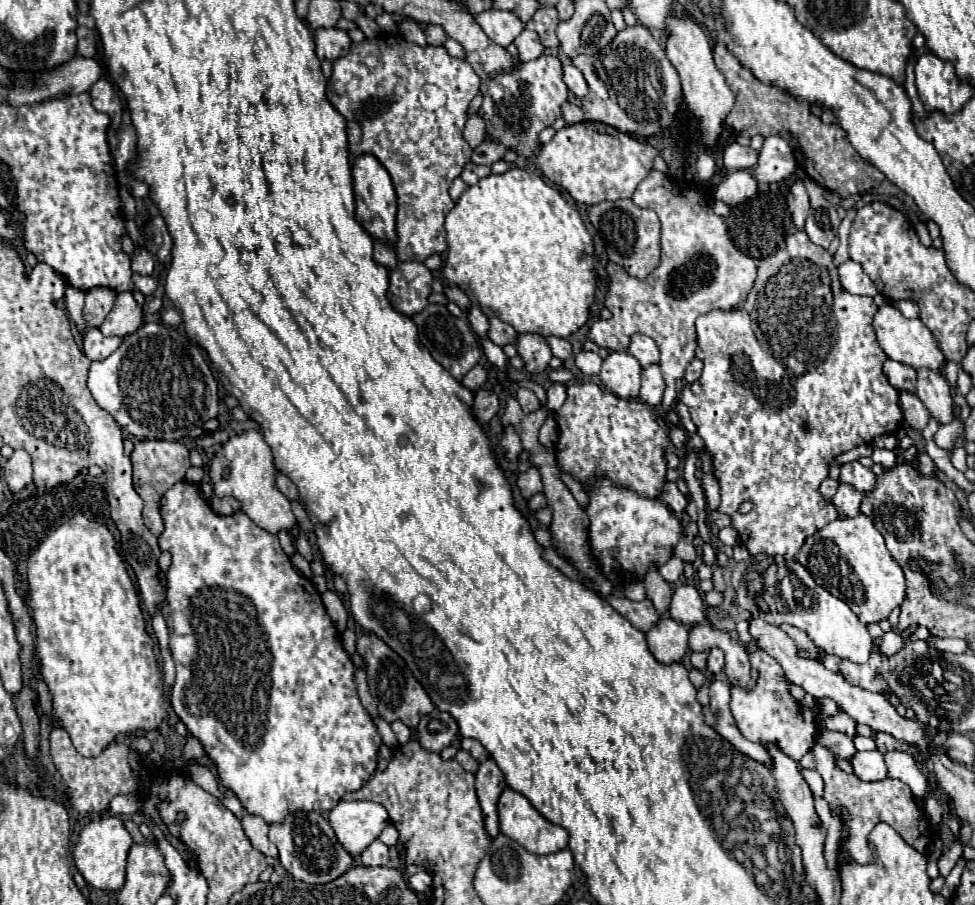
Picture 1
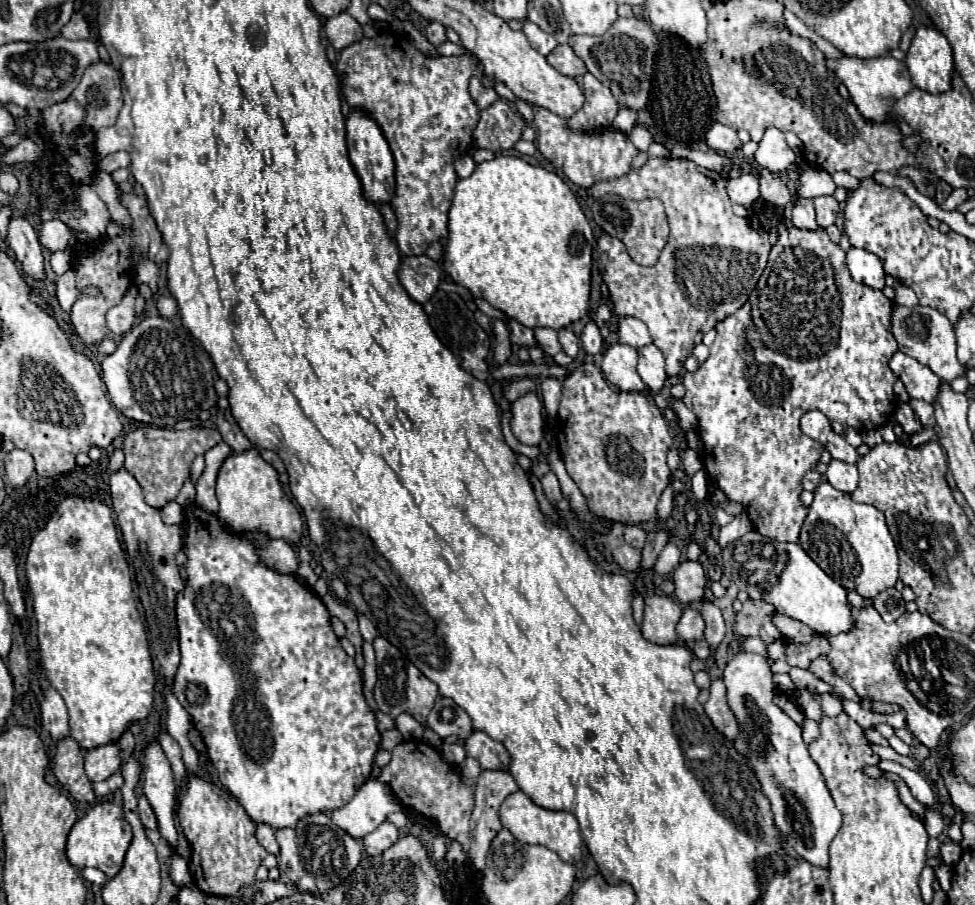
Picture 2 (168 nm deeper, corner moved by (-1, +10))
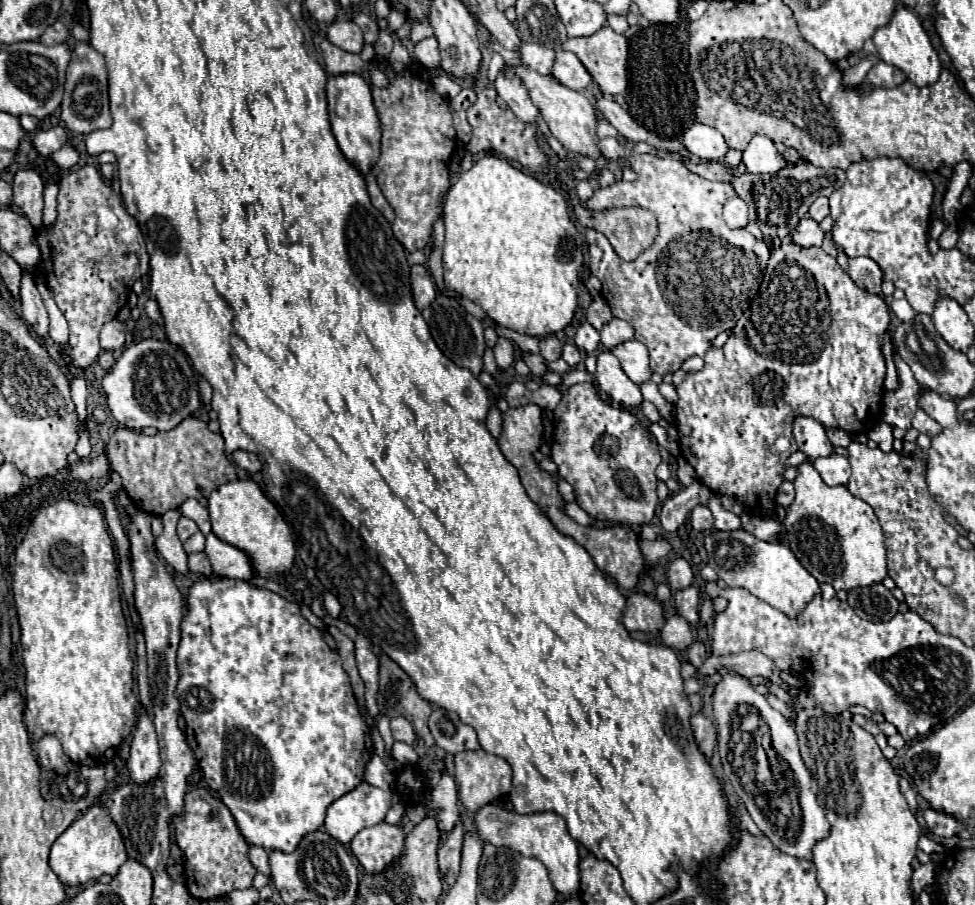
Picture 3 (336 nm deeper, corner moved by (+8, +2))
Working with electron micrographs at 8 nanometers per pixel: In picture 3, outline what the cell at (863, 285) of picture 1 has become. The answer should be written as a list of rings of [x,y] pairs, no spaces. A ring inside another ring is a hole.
[[[851,258],[849,260],[849,276],[851,280],[871,294],[881,294],[881,282],[883,282],[883,270],[879,264],[871,258]]]

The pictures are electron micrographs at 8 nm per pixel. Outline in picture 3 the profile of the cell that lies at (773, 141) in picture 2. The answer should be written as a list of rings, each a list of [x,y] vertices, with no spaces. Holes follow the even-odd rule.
[[[753,136],[747,150],[743,152],[743,162],[751,174],[775,174],[787,164],[777,152],[775,144],[765,136]]]

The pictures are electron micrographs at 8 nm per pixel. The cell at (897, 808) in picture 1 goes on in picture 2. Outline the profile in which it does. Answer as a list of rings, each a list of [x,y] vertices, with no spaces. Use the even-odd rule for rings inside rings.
[[[806,720],[806,726],[802,728],[802,734],[804,734],[804,742],[812,744],[814,740],[820,738],[820,726],[814,720]]]

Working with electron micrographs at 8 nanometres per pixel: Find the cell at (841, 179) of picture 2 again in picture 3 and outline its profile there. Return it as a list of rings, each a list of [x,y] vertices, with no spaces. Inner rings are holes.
[[[603,138],[599,142],[601,146],[601,152],[603,156],[607,156],[609,160],[619,160],[619,158],[625,158],[629,154],[655,154],[661,158],[671,158],[680,160],[689,168],[691,172],[707,178],[707,180],[719,180],[719,182],[731,182],[733,190],[737,192],[739,198],[743,198],[749,206],[749,220],[755,222],[763,236],[765,238],[785,238],[789,236],[797,222],[807,214],[807,208],[813,204],[815,198],[819,196],[831,196],[833,190],[837,190],[839,186],[843,186],[845,182],[845,172],[839,170],[839,168],[817,168],[813,166],[811,162],[805,162],[805,160],[799,160],[797,164],[787,164],[783,170],[775,172],[775,174],[743,174],[743,176],[733,176],[729,166],[723,164],[723,162],[691,162],[685,161],[685,158],[679,156],[679,154],[669,154],[661,150],[657,150],[649,146],[645,142],[639,142],[632,148],[627,146],[621,146],[615,138]]]

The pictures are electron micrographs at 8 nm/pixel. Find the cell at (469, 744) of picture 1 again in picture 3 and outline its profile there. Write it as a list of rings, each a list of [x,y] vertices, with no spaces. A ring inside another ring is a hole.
[[[467,750],[455,754],[455,782],[459,786],[459,802],[465,810],[475,812],[477,808],[491,804],[495,800],[505,800],[511,792],[511,766],[485,750]]]

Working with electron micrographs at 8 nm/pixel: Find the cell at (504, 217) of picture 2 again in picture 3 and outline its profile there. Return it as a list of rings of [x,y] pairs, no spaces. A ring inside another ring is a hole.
[[[487,154],[479,158],[471,170],[459,174],[457,182],[449,188],[443,204],[443,222],[443,270],[445,284],[451,290],[479,304],[499,326],[511,328],[519,334],[545,338],[563,330],[571,322],[577,308],[583,254],[575,244],[577,230],[559,192],[531,174],[513,168],[505,158]]]

